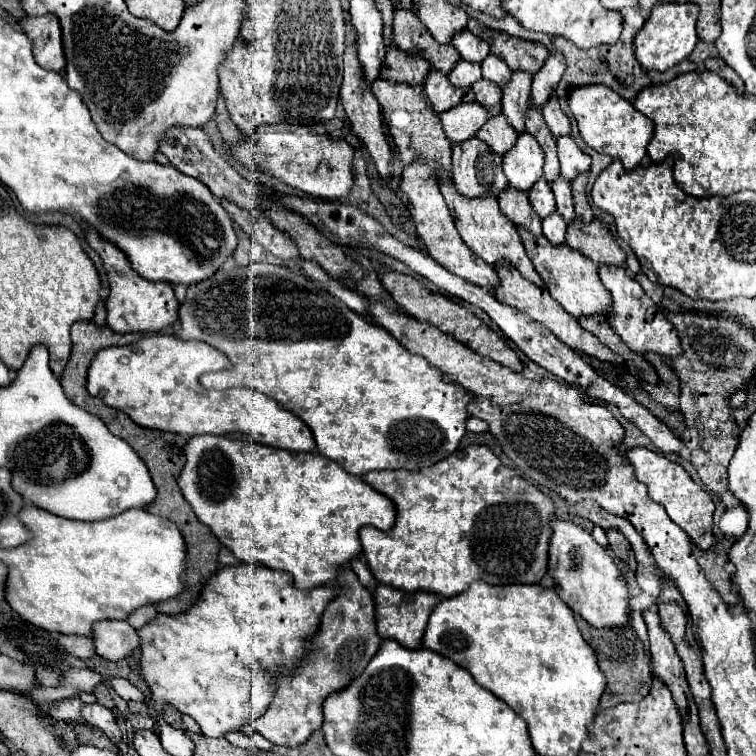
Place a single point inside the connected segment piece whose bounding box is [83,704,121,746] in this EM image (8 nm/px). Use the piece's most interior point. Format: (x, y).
(98, 716)

